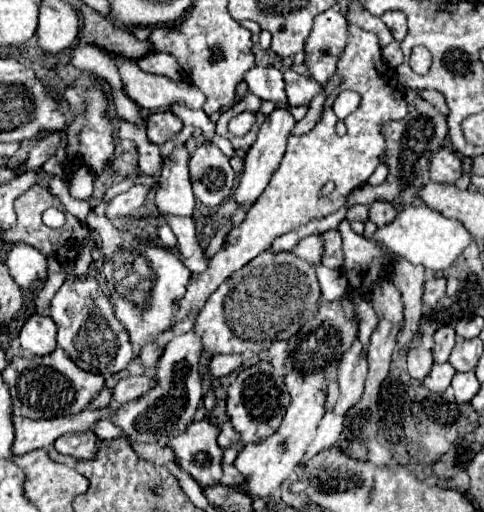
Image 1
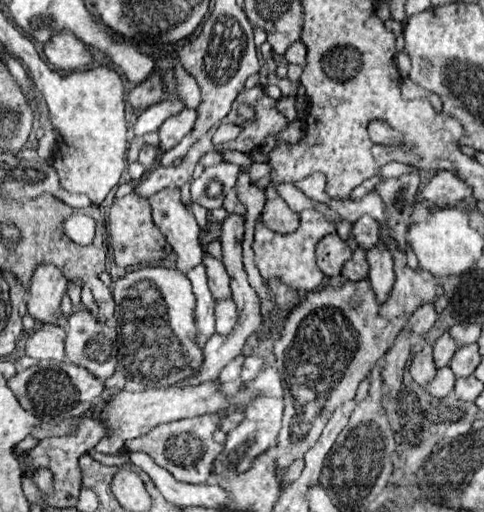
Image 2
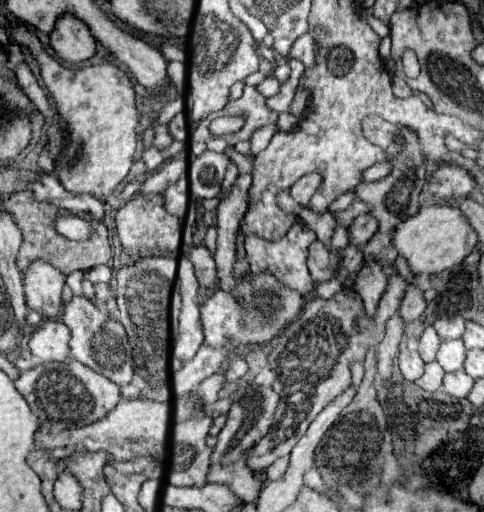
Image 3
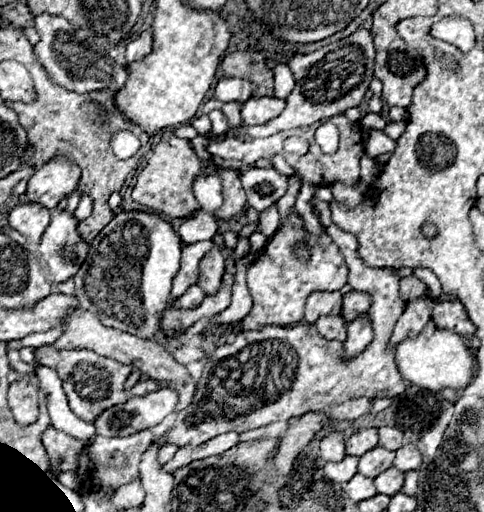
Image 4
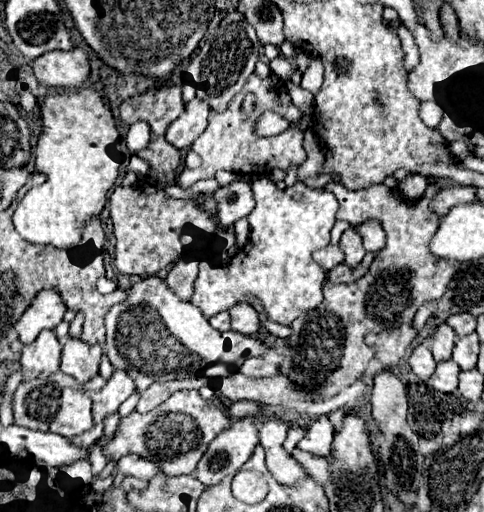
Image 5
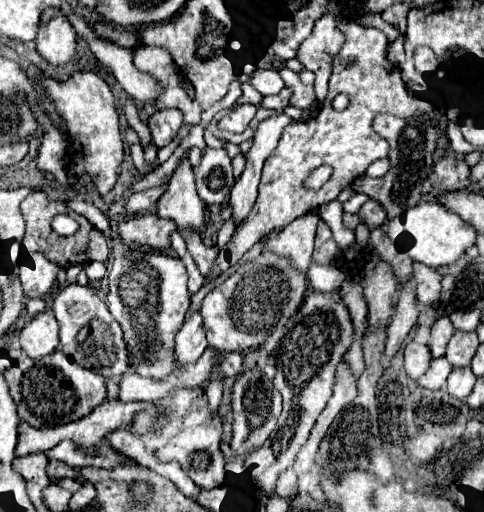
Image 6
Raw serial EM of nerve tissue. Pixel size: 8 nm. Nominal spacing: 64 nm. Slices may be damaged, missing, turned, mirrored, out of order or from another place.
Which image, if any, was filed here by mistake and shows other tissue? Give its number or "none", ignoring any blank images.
none

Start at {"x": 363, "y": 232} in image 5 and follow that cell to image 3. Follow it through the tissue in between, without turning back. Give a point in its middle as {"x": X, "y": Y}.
{"x": 370, "y": 284}

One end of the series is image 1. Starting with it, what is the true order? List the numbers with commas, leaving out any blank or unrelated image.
1, 6, 3, 2, 4, 5

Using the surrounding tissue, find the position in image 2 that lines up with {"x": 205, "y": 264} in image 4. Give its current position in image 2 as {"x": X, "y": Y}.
{"x": 215, "y": 283}

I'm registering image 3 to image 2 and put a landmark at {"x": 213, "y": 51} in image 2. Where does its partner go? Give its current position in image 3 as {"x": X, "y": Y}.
{"x": 200, "y": 51}

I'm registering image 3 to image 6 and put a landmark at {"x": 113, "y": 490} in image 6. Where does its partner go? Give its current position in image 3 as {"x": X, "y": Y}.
{"x": 129, "y": 488}

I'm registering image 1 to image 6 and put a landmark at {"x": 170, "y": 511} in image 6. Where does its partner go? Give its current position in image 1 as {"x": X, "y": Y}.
{"x": 166, "y": 504}

